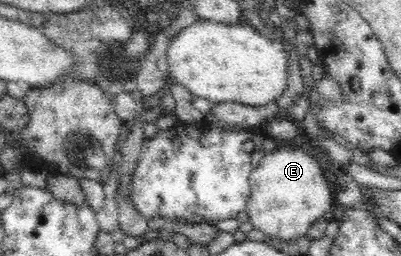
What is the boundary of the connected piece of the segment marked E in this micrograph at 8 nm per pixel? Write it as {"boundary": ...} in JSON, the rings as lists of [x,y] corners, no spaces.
{"boundary":[[[296,146],[296,148],[277,148],[264,154],[260,160],[260,165],[251,173],[249,178],[251,193],[247,200],[247,208],[244,210],[245,219],[248,220],[252,228],[260,230],[268,238],[276,240],[294,240],[305,236],[310,225],[318,221],[326,210],[334,208],[332,206],[332,184],[322,174],[322,168],[318,164],[318,152],[308,150],[306,146]]]}

